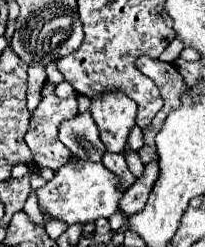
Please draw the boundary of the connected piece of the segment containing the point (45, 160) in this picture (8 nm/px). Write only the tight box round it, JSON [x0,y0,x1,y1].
[25,84,77,170]

